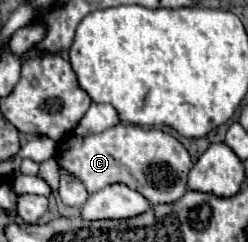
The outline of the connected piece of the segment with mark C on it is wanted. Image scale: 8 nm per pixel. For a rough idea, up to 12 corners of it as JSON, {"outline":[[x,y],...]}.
{"outline":[[128,123],[68,133],[56,163],[88,193],[122,183],[152,205],[186,193],[188,151]]}

